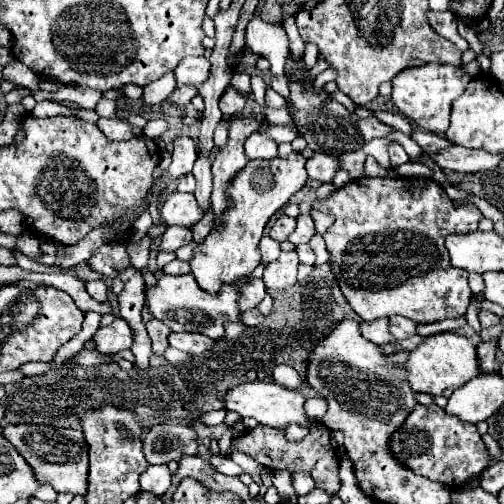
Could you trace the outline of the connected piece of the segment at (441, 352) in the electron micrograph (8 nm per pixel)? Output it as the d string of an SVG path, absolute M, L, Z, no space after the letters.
M442 332L424 338L404 362L406 368L406 380L414 392L424 392L430 396L450 396L458 386L466 384L468 380L480 376L480 366L476 358L476 348L470 344L468 338L454 334L454 332Z

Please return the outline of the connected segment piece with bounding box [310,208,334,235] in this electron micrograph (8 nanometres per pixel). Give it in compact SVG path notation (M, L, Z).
M311 209L310 214L314 220L316 232L323 235L324 232L332 225L334 219L332 216L321 213L315 209Z

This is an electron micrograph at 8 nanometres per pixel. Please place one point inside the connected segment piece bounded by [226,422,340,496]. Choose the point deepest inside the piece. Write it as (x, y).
(314, 454)

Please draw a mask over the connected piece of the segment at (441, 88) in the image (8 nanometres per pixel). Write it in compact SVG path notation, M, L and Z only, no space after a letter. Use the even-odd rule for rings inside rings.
M424 64L420 68L406 68L392 80L392 100L398 112L414 120L420 128L434 134L444 134L450 124L450 106L464 92L470 80L472 76L464 68L452 64Z

